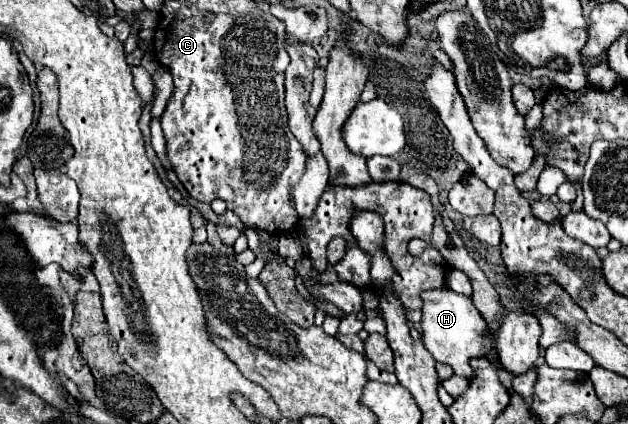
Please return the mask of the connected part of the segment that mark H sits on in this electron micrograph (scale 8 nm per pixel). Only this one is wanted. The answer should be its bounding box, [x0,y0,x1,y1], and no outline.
[422,287,492,377]

